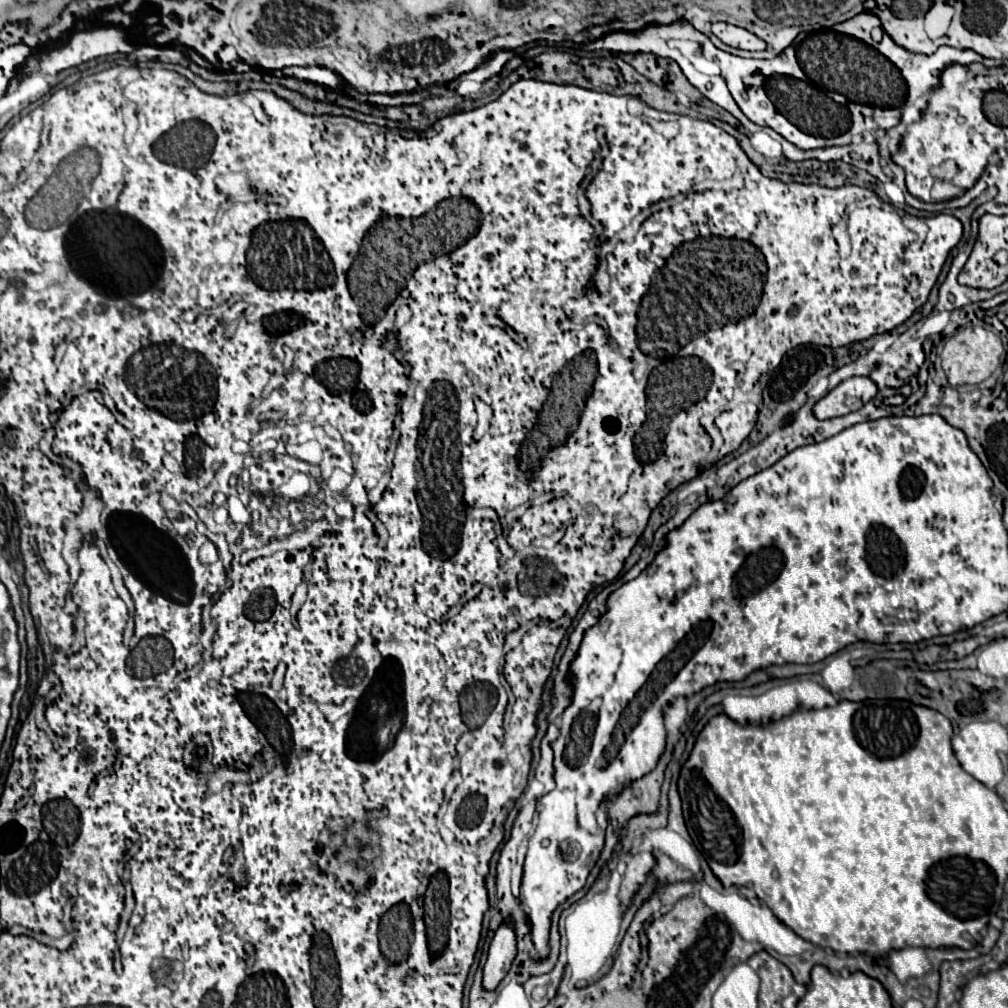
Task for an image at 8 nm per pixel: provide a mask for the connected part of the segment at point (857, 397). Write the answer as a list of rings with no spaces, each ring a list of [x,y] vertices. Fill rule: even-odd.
[[[851,377],[831,389],[813,405],[815,419],[833,419],[861,409],[877,393],[877,385],[869,377]]]

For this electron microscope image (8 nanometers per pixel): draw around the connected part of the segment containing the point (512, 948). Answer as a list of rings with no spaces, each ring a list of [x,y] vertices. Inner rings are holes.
[[[505,921],[499,925],[499,929],[493,935],[489,957],[483,967],[483,987],[493,991],[503,981],[507,971],[511,969],[511,963],[517,955],[517,937],[513,927]]]

